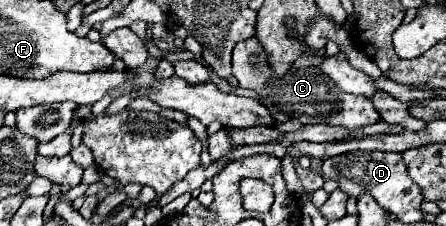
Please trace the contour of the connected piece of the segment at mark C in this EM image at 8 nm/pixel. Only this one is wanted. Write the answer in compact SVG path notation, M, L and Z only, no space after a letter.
M253 36L243 42L239 42L233 50L233 76L237 78L241 88L249 88L257 92L259 102L275 112L285 114L287 118L299 120L303 124L331 124L331 126L343 126L349 130L373 124L381 120L381 116L375 112L373 104L369 104L367 98L347 94L337 88L337 84L325 76L317 66L305 66L297 68L295 64L285 72L285 76L275 78L273 64L269 62L269 56L263 48L263 44Z

